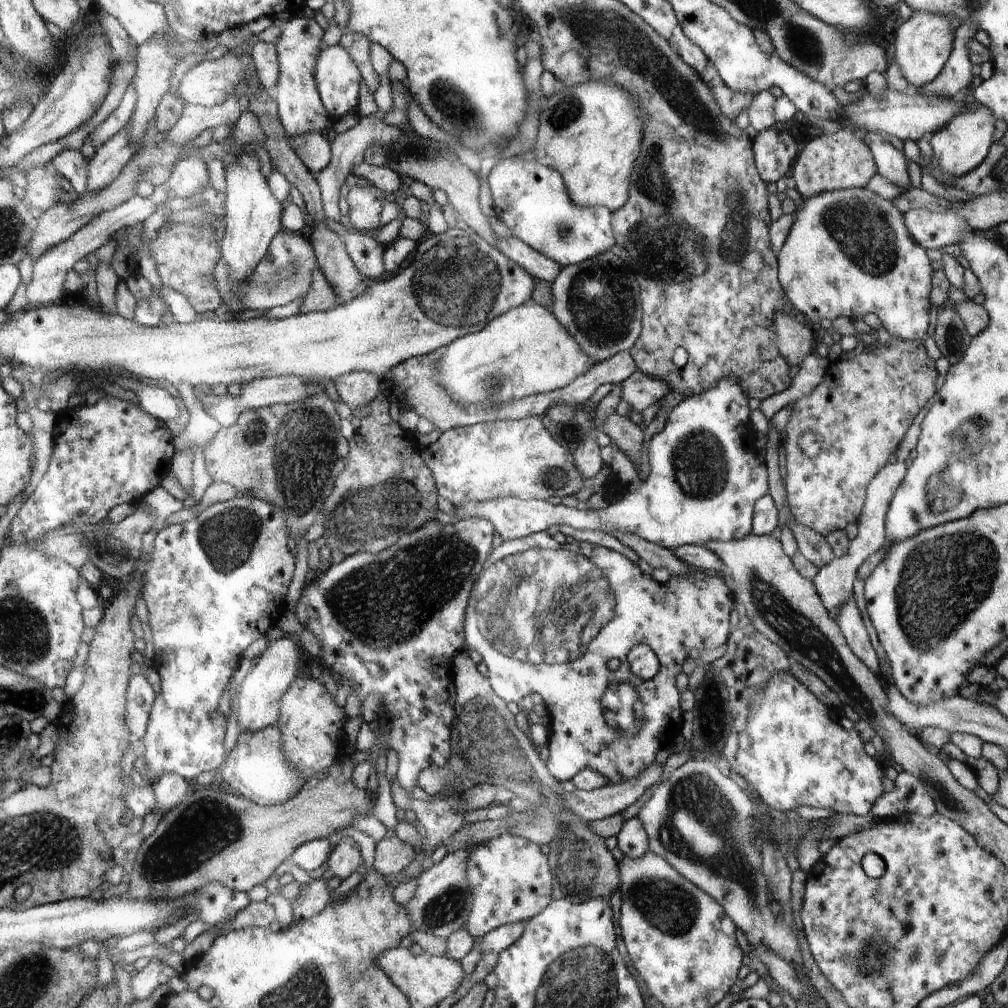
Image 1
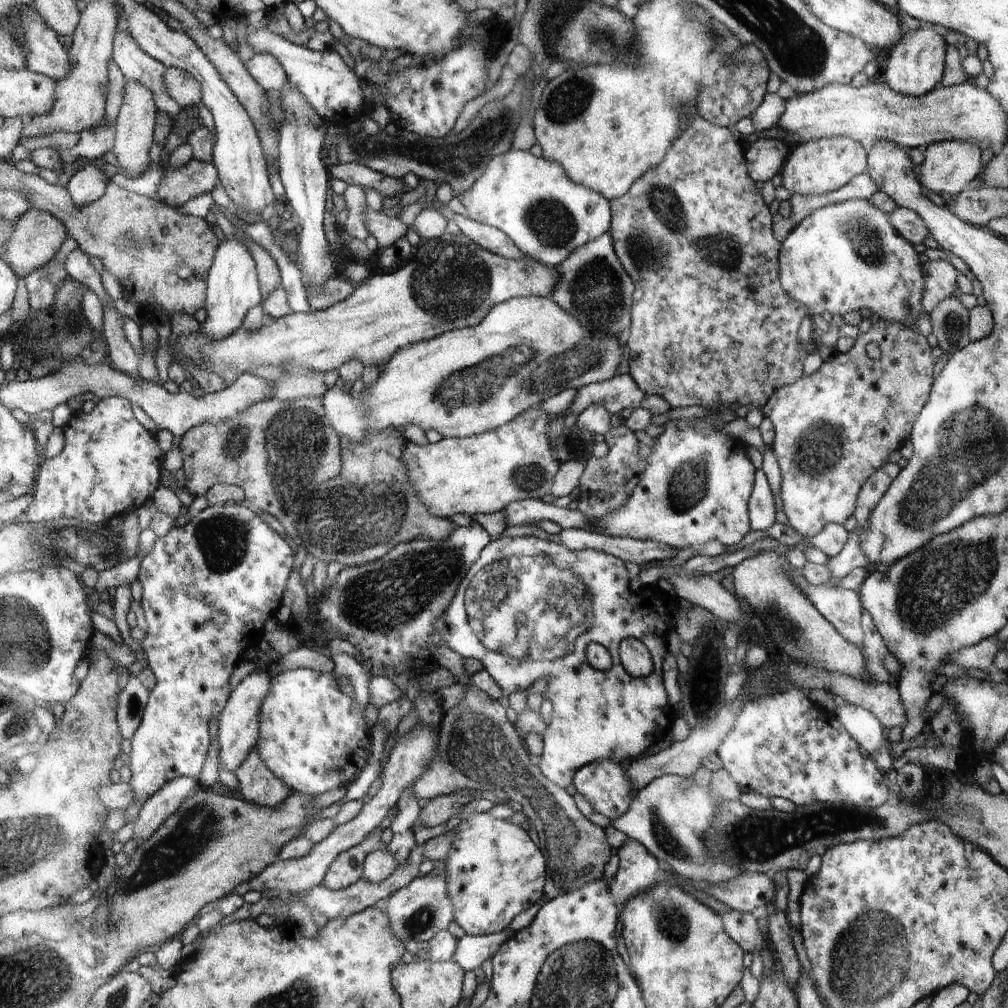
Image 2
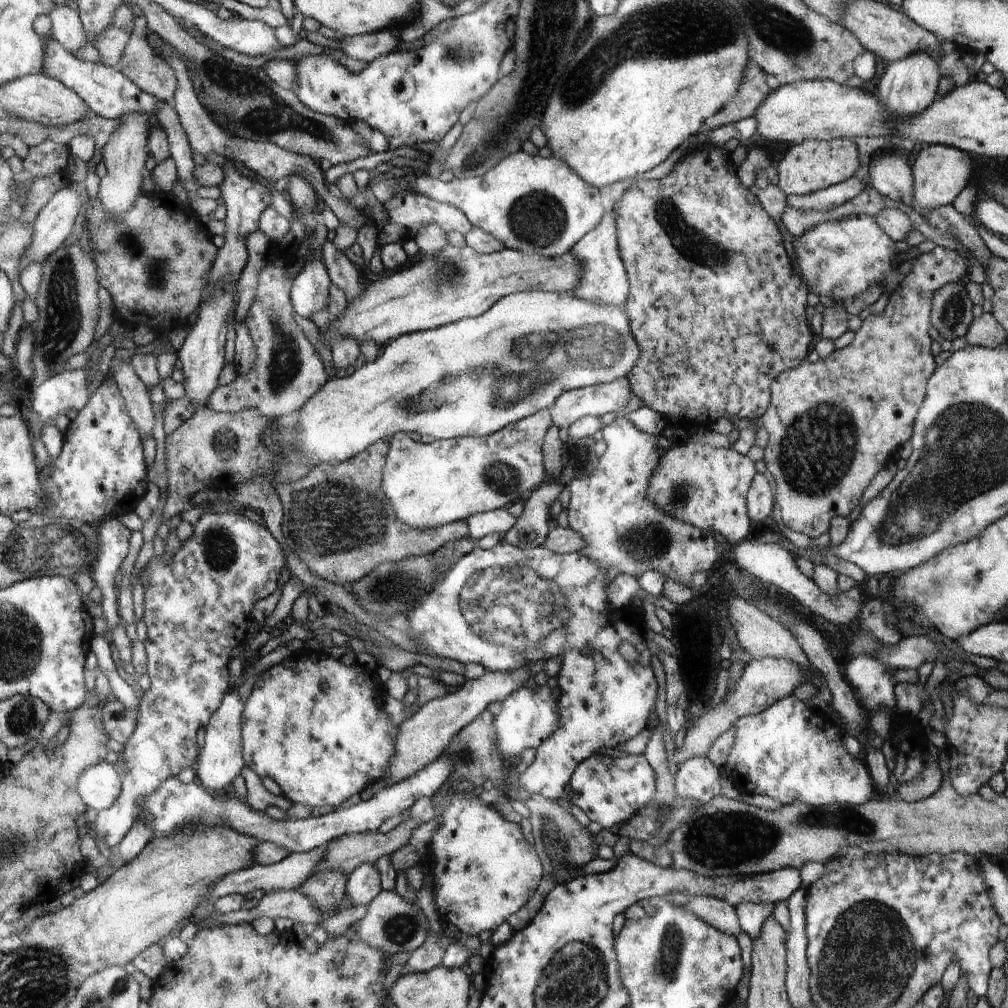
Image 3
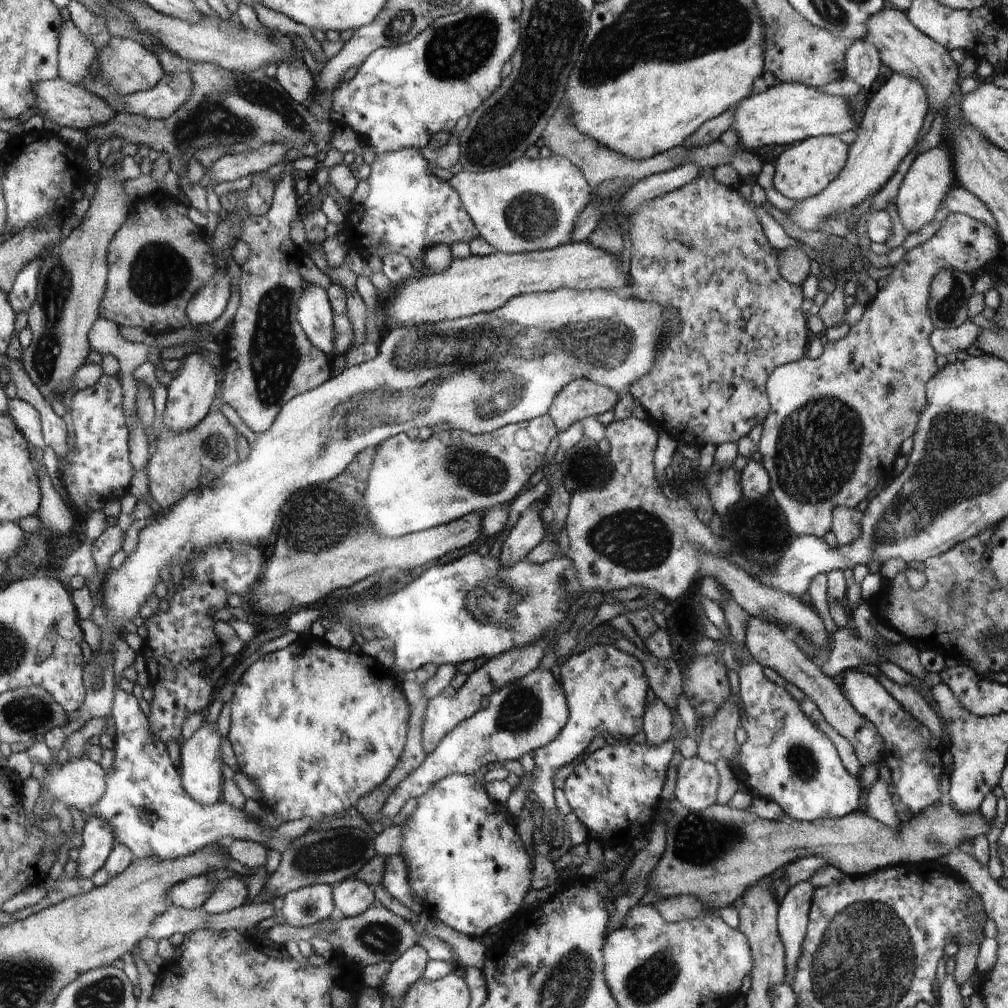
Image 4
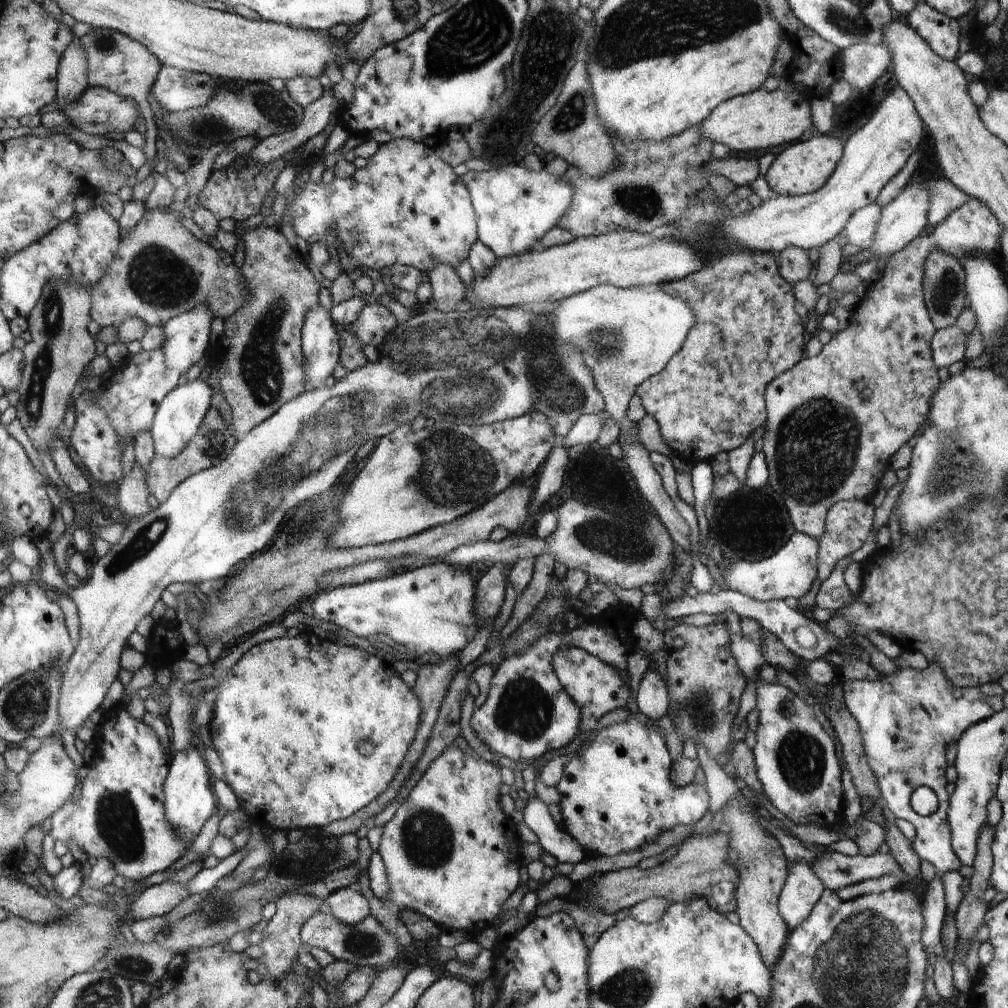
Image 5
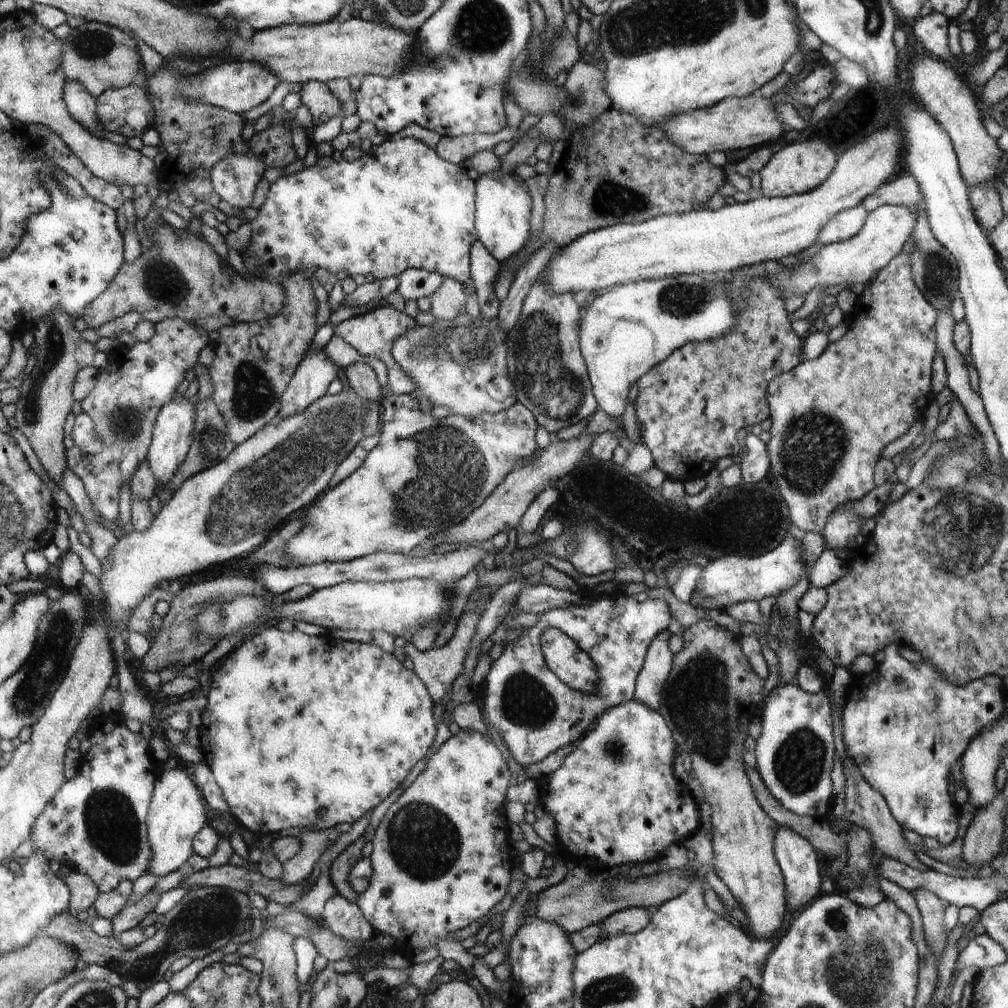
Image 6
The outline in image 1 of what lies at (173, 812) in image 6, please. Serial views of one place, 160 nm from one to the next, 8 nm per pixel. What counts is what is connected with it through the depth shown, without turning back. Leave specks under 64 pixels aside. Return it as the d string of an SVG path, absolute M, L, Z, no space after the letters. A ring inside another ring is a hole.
M285 634L282 638L269 641L266 650L257 657L242 684L238 688L236 707L240 732L257 731L279 723L282 698L291 684L300 678L300 646L294 638Z

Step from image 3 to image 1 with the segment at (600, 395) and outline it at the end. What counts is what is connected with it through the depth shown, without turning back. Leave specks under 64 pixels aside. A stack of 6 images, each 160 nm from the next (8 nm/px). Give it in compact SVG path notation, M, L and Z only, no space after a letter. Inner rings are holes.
M640 369L623 380L621 385L621 400L631 404L640 413L648 406L660 403L671 390L671 385L664 379L646 376Z

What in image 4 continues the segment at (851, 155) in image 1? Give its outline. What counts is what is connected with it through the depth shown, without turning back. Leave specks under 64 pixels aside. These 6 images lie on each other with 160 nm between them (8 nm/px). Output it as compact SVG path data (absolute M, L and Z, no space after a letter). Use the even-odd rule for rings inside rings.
M824 135L803 140L800 144L793 144L792 148L784 149L775 165L773 187L787 199L803 201L822 192L824 187L830 186L840 174L844 166L844 158L848 158L848 146L838 135Z

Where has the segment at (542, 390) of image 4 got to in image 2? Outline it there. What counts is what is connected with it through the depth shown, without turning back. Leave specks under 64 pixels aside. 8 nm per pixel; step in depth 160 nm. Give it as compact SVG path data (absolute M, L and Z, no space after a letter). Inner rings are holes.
M516 297L500 303L499 306L492 307L486 318L482 323L478 323L476 326L468 327L465 329L454 329L452 331L445 332L443 335L434 337L429 341L420 341L416 344L407 346L400 349L384 366L378 382L372 387L365 386L365 393L362 400L356 400L350 393L343 392L341 385L336 385L322 396L323 407L328 422L332 428L336 428L334 432L338 436L346 436L350 440L356 440L356 443L360 443L360 440L364 440L371 432L371 428L381 429L386 427L401 428L404 430L411 424L421 427L425 432L430 429L438 431L443 438L444 437L469 437L479 435L480 433L494 430L495 428L502 427L503 424L510 423L516 415L522 414L530 407L536 407L543 402L544 399L548 399L551 396L558 395L560 391L566 389L576 389L592 383L605 381L614 378L616 370L620 362L622 362L622 345L618 341L618 337L607 337L606 335L593 335L588 332L587 328L578 318L573 317L571 313L564 310L562 306L556 304L550 297Z

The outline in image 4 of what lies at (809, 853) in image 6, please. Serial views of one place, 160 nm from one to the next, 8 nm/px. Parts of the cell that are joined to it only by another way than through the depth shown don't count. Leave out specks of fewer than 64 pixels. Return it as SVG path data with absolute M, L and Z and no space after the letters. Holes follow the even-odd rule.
M808 881L799 882L796 886L790 887L780 903L779 910L779 933L783 943L787 946L787 971L788 978L785 980L791 986L793 976L798 968L798 961L802 954L802 943L807 933L809 923L810 906L812 906L814 887Z

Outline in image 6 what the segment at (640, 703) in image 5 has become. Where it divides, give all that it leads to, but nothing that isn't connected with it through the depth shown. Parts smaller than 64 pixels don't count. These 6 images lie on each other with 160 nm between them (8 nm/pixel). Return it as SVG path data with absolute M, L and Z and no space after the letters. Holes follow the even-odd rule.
M664 630L652 640L647 662L640 671L636 687L636 700L656 711L660 708L661 690L669 678L669 670L673 663L673 654L669 651L667 643L669 636L668 630Z

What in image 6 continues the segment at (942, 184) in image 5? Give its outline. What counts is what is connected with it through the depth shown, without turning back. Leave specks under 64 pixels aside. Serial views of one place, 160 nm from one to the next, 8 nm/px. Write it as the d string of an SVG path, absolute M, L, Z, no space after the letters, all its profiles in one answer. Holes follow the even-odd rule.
M912 175L882 184L874 195L867 196L862 202L868 213L882 205L902 205L915 211L927 210L920 185Z

